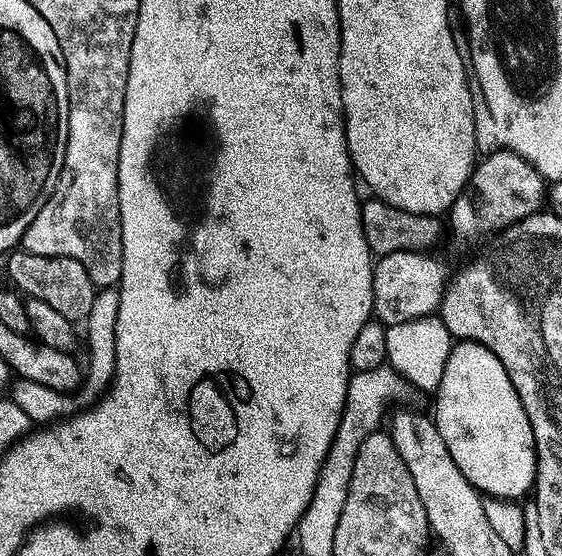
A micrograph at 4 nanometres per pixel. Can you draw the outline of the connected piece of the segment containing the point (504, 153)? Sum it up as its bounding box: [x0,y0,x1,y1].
[450,148,546,242]

